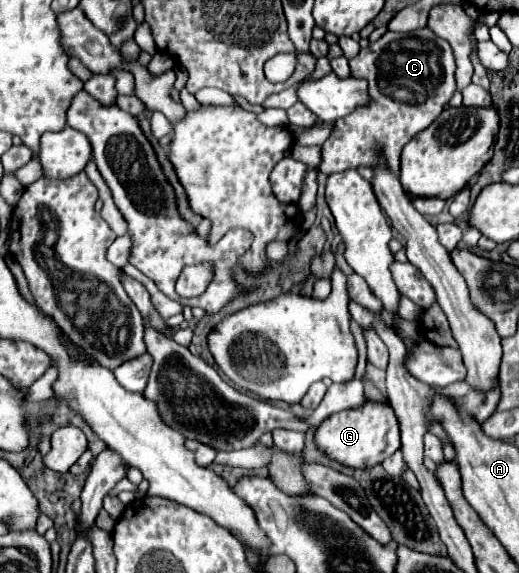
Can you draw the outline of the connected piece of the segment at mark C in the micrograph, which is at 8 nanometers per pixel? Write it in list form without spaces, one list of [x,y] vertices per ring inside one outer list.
[[[428,27],[410,33],[388,31],[376,43],[360,49],[360,53],[350,59],[350,69],[352,77],[368,81],[372,103],[336,121],[330,137],[322,145],[324,153],[320,171],[332,175],[358,165],[372,167],[374,145],[382,143],[390,169],[398,173],[402,147],[442,113],[456,91],[456,63],[452,47],[448,41],[436,37]]]

